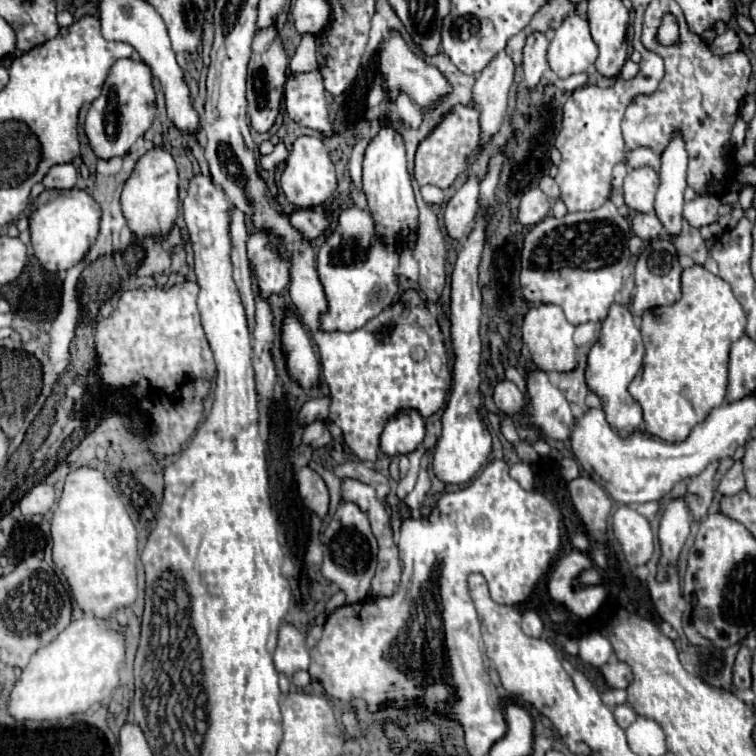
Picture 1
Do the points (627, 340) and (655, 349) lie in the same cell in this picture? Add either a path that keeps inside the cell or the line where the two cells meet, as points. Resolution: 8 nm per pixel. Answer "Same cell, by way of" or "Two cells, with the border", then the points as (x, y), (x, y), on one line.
Two cells, with the border (637, 319), (645, 345), (645, 355), (640, 375), (632, 381), (628, 391), (642, 408), (644, 428)

